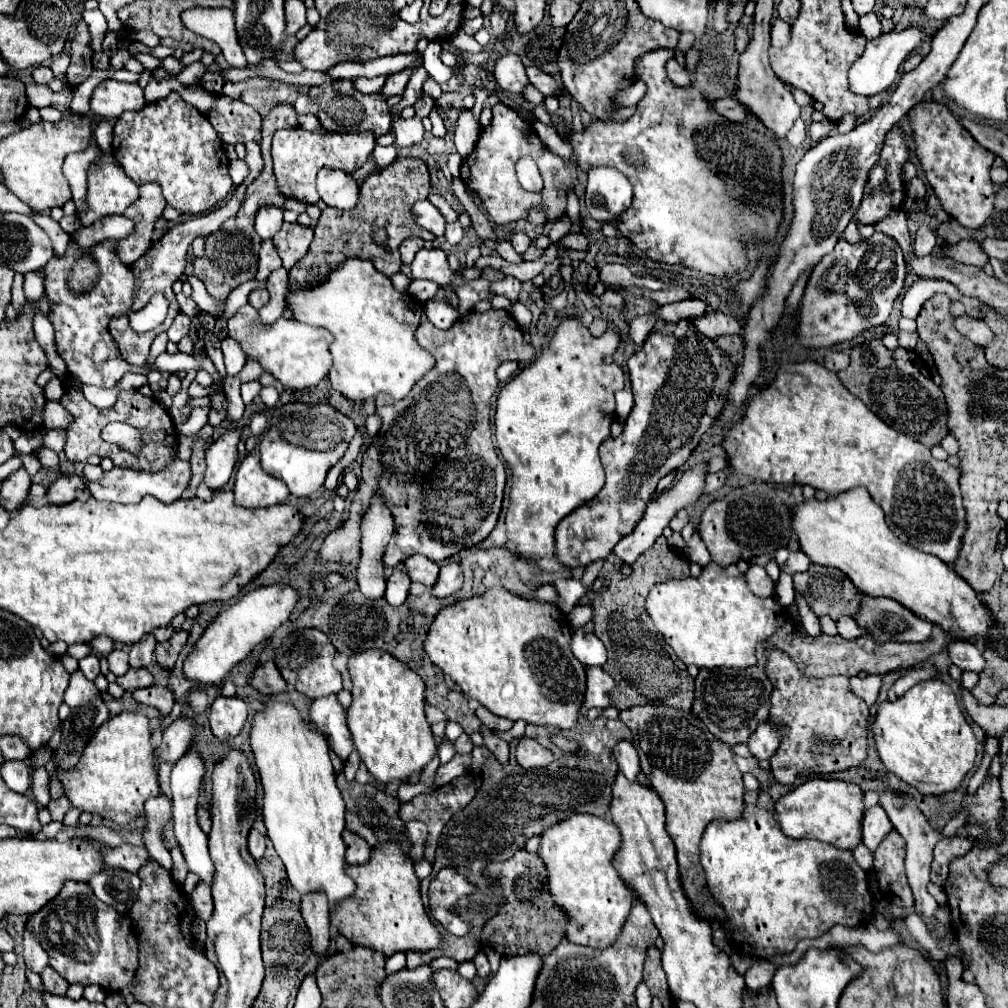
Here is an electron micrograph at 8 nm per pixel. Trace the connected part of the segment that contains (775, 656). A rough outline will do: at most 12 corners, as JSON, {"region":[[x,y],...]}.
{"region":[[768,646],[782,786],[860,766],[868,706]]}

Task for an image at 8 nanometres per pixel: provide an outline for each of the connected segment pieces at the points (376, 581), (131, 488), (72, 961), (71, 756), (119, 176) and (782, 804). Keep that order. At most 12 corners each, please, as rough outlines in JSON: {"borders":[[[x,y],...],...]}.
{"borders":[[[380,490],[364,512],[358,586],[370,600],[386,588],[384,548],[394,520]],[[176,458],[160,472],[114,466],[88,482],[96,500],[138,504],[182,498],[190,462]],[[64,882],[28,926],[70,984],[134,980],[132,920]],[[80,670],[70,676],[64,702],[58,770],[76,768],[108,708]],[[112,154],[88,170],[86,210],[90,226],[124,214],[136,200],[132,184]],[[814,778],[776,802],[782,832],[854,850],[860,786]]]}

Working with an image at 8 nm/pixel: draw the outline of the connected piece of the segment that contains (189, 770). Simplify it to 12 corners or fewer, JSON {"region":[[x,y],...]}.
{"region":[[192,744],[172,766],[174,834],[190,872],[212,884],[196,820],[204,762]]}

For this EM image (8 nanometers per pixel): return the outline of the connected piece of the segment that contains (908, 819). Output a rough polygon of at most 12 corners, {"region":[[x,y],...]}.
{"region":[[884,790],[880,806],[906,840],[914,906],[934,918],[928,894],[932,850],[967,822],[966,810],[940,834],[906,794]]}

